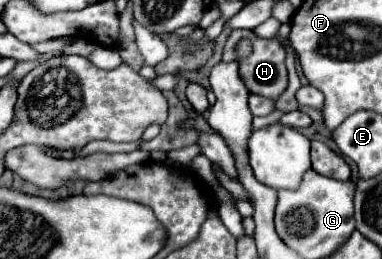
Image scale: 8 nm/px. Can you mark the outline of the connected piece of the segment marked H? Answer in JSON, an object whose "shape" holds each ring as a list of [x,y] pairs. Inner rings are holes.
{"shape":[[[233,30],[233,34],[227,38],[227,44],[225,44],[225,50],[223,50],[223,60],[225,62],[233,62],[233,60],[239,62],[239,74],[241,74],[247,90],[253,92],[253,94],[277,100],[285,92],[285,88],[289,84],[287,68],[285,68],[285,48],[281,46],[279,40],[257,38],[251,30]],[[241,40],[249,40],[251,42],[251,54],[247,58],[239,58],[237,56],[237,44]]]}

